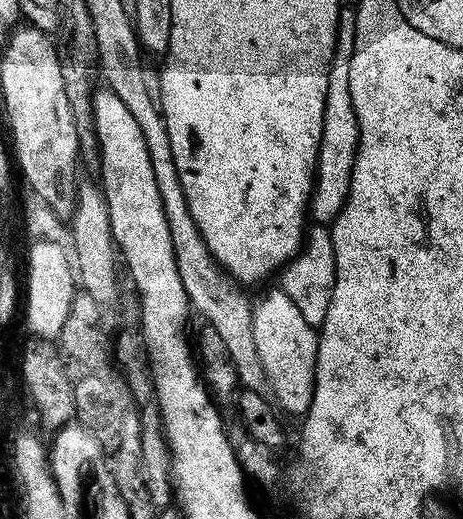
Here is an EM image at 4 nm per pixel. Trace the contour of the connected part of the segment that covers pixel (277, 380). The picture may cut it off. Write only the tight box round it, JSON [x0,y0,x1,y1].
[253,288,318,414]

